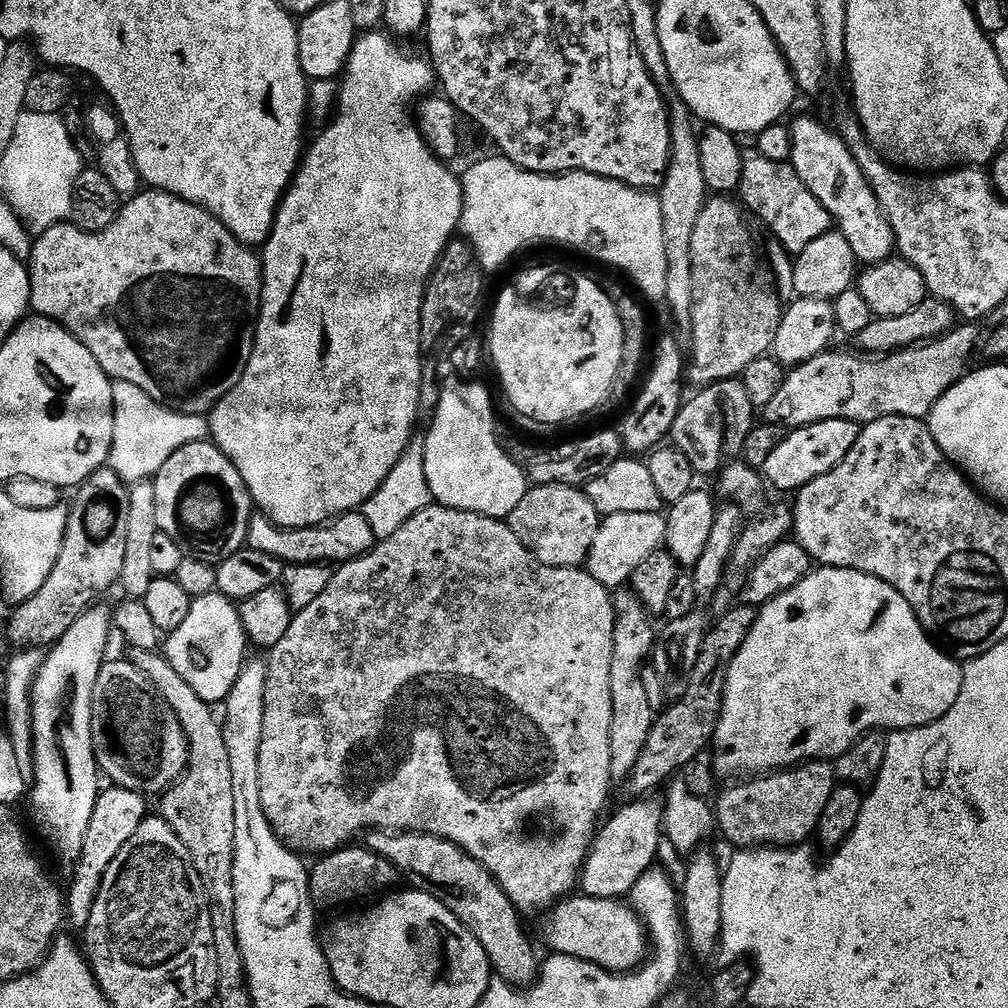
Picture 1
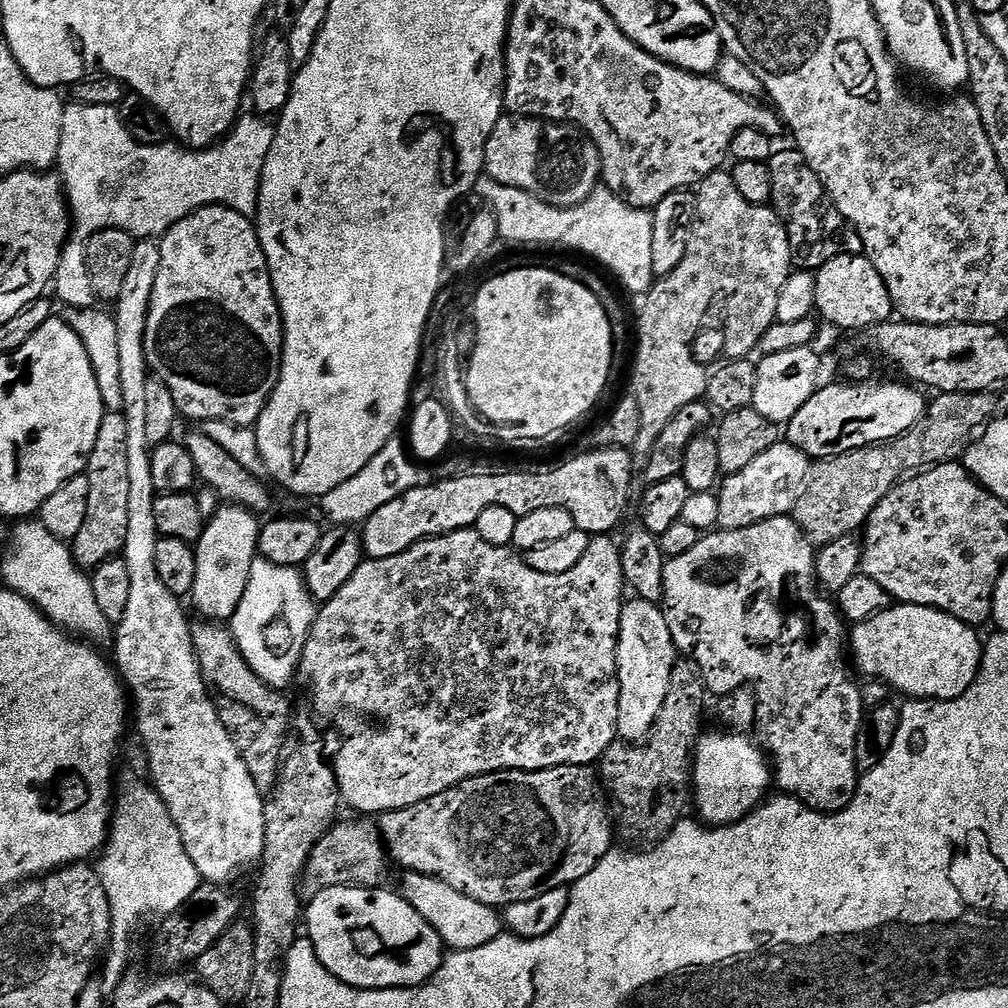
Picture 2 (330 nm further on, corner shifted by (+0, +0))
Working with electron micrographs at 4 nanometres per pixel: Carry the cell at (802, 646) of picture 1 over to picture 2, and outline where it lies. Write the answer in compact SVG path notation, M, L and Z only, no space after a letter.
M893 603L874 618L855 625L850 632L850 656L873 680L885 680L897 693L905 692L905 697L913 700L953 700L976 681L982 655L982 636L975 627L936 608L927 608L917 604Z

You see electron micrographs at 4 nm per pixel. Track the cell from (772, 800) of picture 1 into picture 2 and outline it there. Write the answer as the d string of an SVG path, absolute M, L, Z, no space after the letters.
M791 515L775 516L738 530L709 531L701 535L698 546L665 563L662 607L677 653L698 666L700 678L713 697L744 685L751 685L756 692L755 727L760 730L758 740L763 751L774 761L775 787L780 787L777 789L783 795L798 798L807 808L831 814L850 806L856 793L854 746L866 709L860 684L852 684L848 673L849 661L840 657L846 652L846 621L818 587L816 553Z

